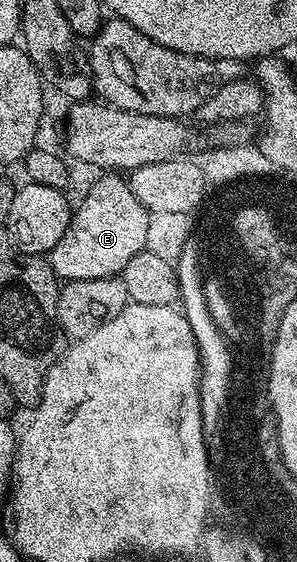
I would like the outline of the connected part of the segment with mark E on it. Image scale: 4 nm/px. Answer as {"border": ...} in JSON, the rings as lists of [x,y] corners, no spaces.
{"border":[[[115,171],[99,175],[79,205],[77,201],[65,235],[61,235],[57,247],[50,251],[49,260],[55,276],[68,282],[122,274],[125,263],[146,250],[151,216],[141,199],[133,195],[126,176]]]}

